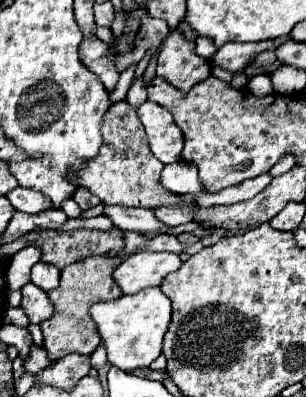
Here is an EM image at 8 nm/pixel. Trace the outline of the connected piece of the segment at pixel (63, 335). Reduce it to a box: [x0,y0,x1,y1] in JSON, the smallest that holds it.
[40,256,124,360]

